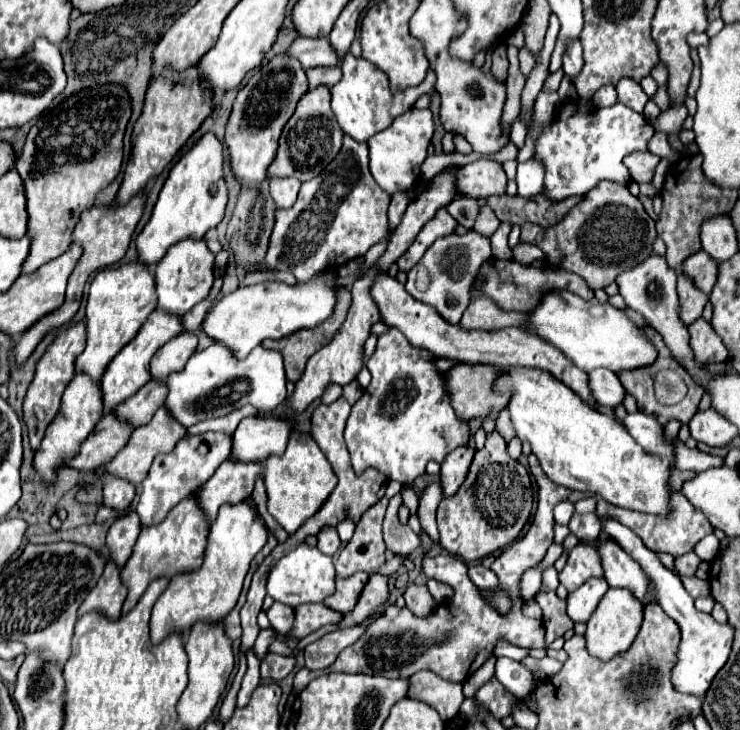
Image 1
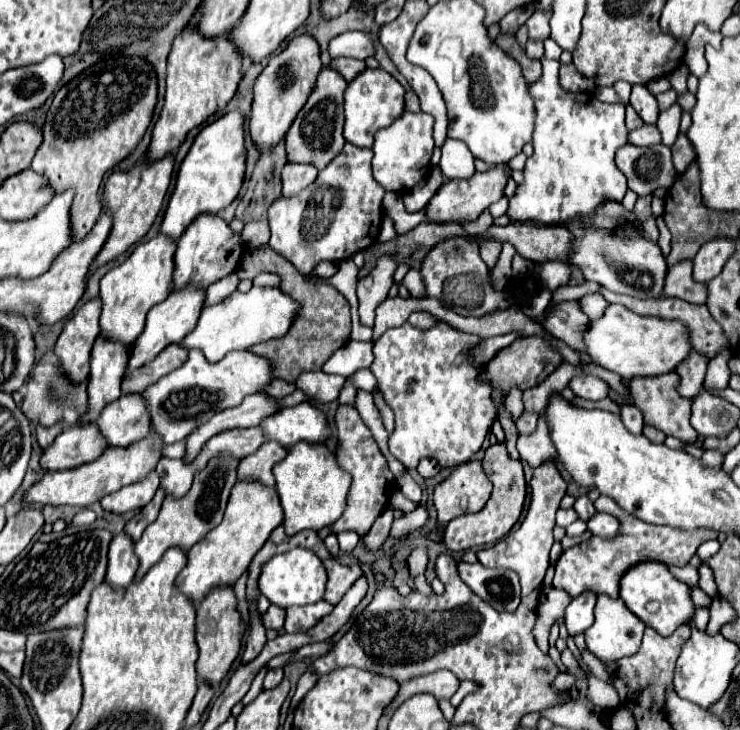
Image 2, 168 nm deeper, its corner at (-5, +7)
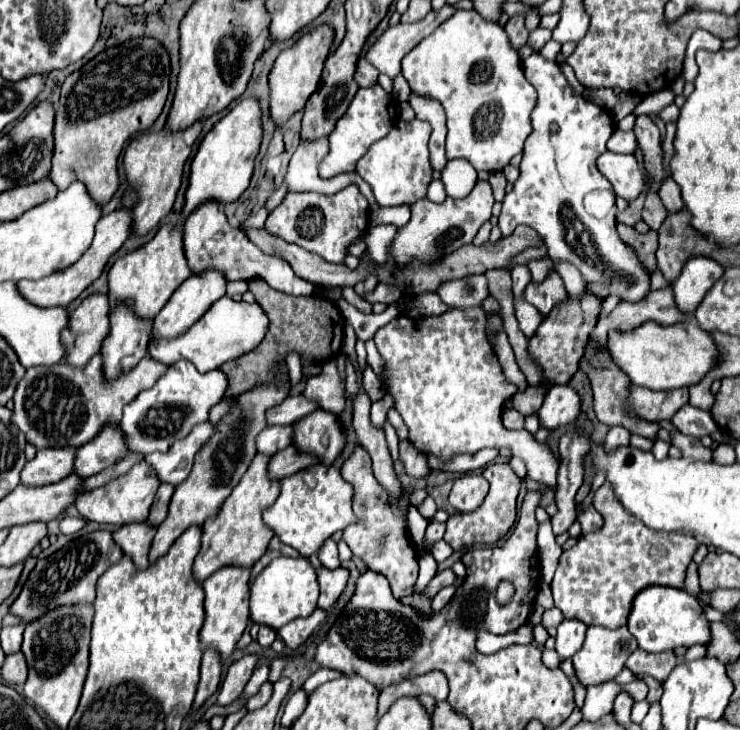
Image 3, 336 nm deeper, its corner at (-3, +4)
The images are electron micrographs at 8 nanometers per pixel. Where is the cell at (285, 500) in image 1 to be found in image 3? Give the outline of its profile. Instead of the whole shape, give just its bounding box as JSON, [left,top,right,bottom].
[263,463,355,557]

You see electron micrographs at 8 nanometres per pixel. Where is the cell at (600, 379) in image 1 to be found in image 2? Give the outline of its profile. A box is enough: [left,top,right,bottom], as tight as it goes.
[569,374,609,400]

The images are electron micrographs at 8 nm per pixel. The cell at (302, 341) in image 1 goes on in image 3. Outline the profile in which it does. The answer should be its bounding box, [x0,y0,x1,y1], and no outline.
[223,279,345,395]

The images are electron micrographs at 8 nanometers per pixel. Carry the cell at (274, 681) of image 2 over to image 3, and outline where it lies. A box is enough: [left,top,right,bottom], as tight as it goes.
[247,683,273,711]

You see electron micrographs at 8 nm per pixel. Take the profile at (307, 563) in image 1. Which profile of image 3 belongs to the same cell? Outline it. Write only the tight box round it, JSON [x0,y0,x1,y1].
[251,557,319,629]

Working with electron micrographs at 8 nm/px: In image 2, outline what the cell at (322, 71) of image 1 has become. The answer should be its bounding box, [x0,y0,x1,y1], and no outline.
[331,58,367,82]

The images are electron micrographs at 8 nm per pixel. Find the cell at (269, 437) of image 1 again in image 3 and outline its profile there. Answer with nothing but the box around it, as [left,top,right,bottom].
[293,409,345,465]

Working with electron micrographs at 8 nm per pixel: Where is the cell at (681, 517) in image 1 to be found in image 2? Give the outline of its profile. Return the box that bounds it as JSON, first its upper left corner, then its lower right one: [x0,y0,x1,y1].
[553,495,717,598]

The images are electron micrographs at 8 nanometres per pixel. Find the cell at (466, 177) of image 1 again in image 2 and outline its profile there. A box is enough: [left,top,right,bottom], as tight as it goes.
[425,168,507,222]

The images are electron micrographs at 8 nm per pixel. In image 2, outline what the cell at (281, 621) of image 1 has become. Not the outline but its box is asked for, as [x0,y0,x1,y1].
[263,606,285,630]

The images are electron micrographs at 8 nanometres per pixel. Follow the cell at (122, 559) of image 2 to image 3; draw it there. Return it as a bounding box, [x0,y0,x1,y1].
[113,523,155,569]

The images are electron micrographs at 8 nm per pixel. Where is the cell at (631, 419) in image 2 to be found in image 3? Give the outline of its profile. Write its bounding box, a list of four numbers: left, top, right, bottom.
[605,425,631,449]

